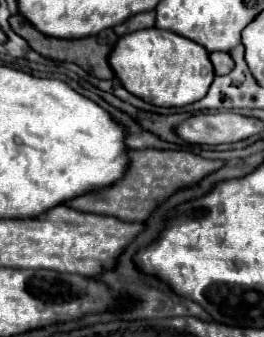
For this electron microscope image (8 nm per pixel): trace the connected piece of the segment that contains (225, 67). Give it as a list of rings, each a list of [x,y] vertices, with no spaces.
[[[221,51],[211,53],[209,59],[211,59],[213,67],[215,67],[215,75],[227,75],[227,73],[231,73],[231,69],[235,65],[233,59],[229,57],[229,53],[221,53]]]

